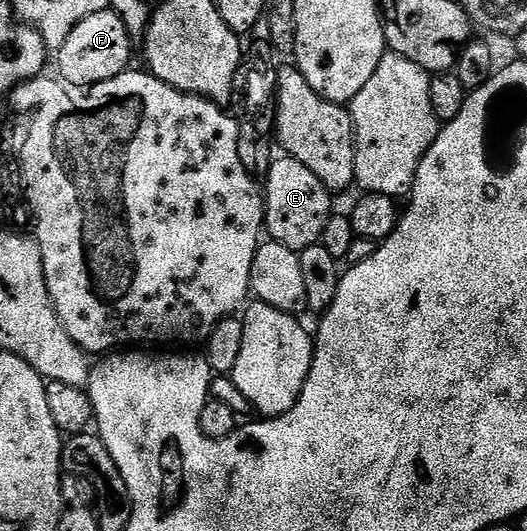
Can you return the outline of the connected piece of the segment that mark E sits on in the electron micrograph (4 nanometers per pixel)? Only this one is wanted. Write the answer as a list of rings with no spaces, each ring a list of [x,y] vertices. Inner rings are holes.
[[[281,157],[266,171],[266,187],[264,183],[264,231],[273,242],[283,243],[286,247],[301,249],[311,247],[319,242],[324,230],[323,224],[317,221],[321,215],[329,216],[331,192],[325,185],[300,165],[300,161],[289,157]]]

